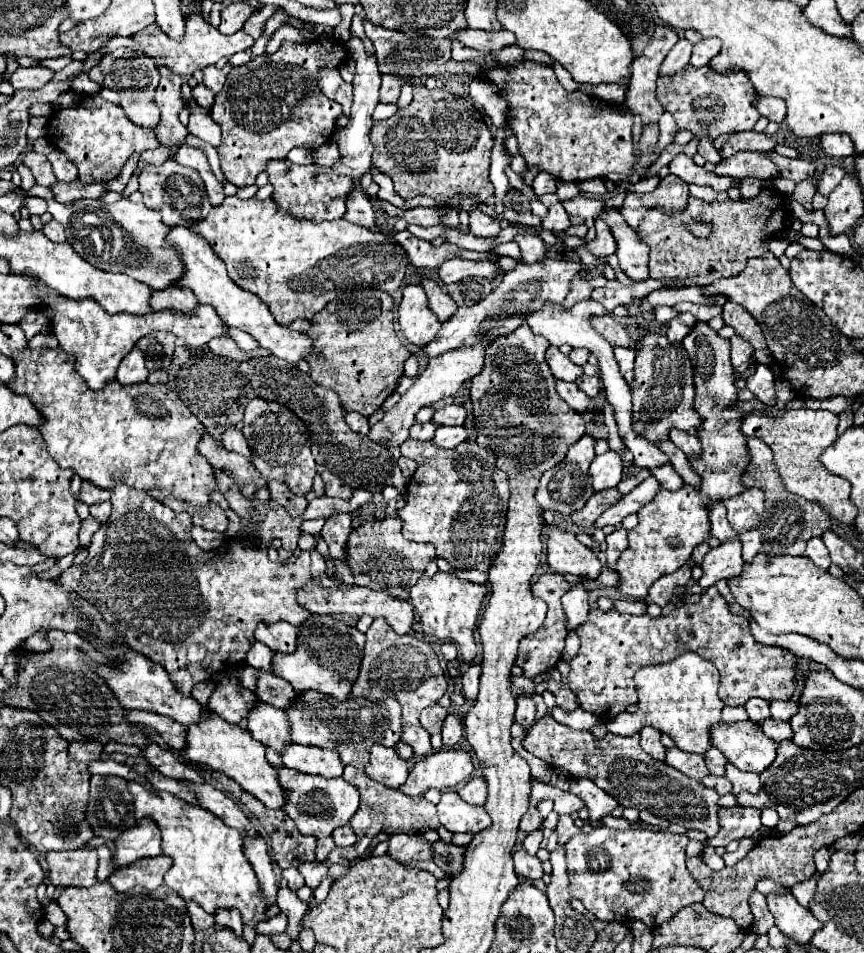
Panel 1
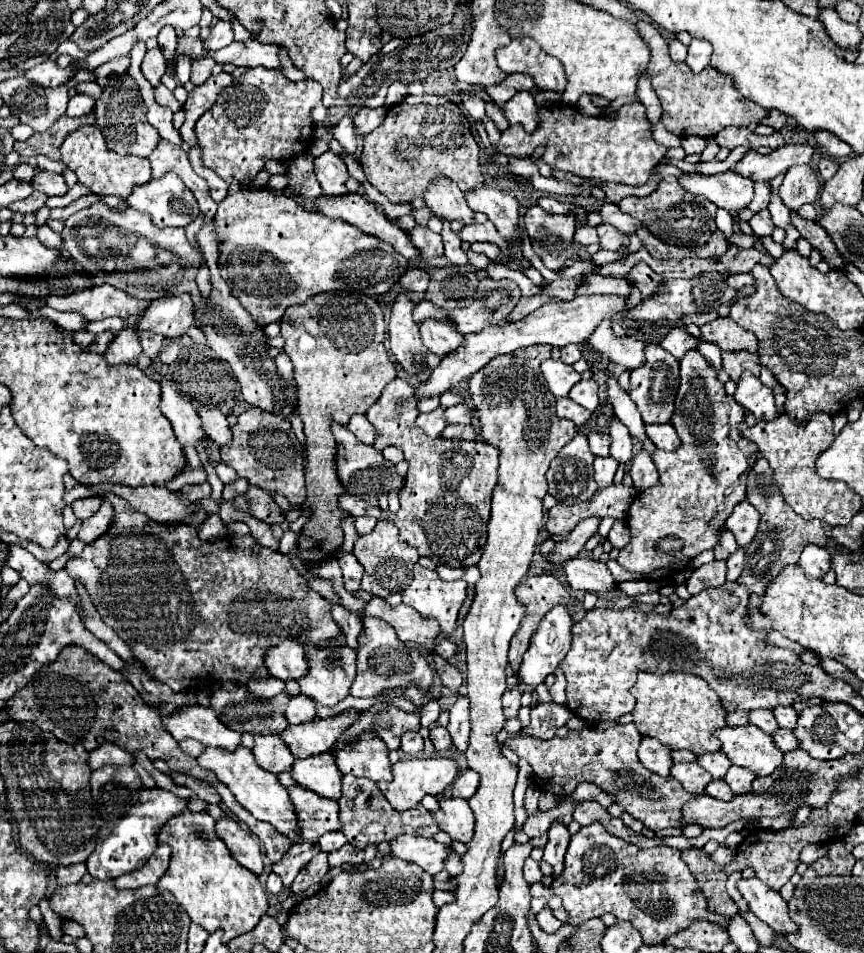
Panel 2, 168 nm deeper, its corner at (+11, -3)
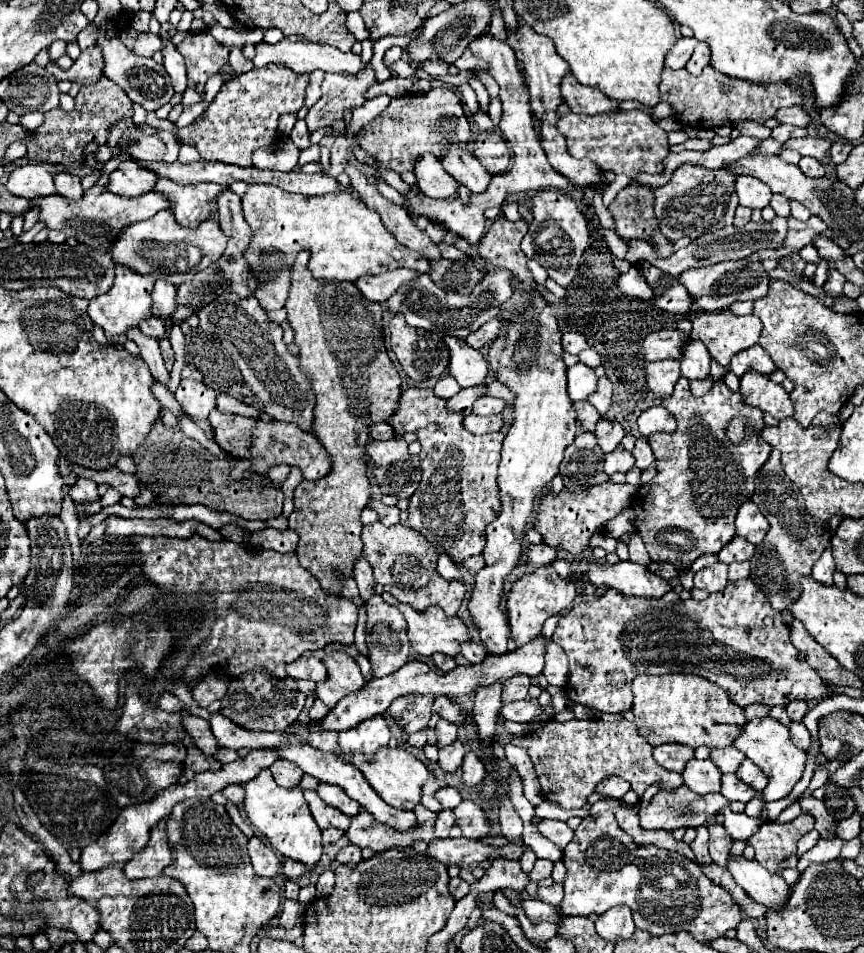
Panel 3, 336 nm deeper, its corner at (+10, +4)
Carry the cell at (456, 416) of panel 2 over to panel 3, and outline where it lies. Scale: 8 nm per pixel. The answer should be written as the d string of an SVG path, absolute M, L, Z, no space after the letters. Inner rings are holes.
M479 397L479 399L473 403L473 413L475 413L475 415L495 415L495 413L501 413L505 405L507 405L507 403L505 403L503 399Z

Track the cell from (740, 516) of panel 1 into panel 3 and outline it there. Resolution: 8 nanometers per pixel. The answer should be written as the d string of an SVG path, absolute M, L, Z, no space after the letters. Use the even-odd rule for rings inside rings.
M749 499L737 511L737 535L745 537L749 543L761 543L769 529L767 519L761 515L757 505Z

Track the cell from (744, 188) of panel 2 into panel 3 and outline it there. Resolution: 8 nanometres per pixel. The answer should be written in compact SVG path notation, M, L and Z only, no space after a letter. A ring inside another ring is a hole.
M739 175L735 179L735 191L739 197L739 205L751 207L751 209L767 207L771 201L771 195L773 195L765 183L761 183L759 179L749 177L749 175Z

